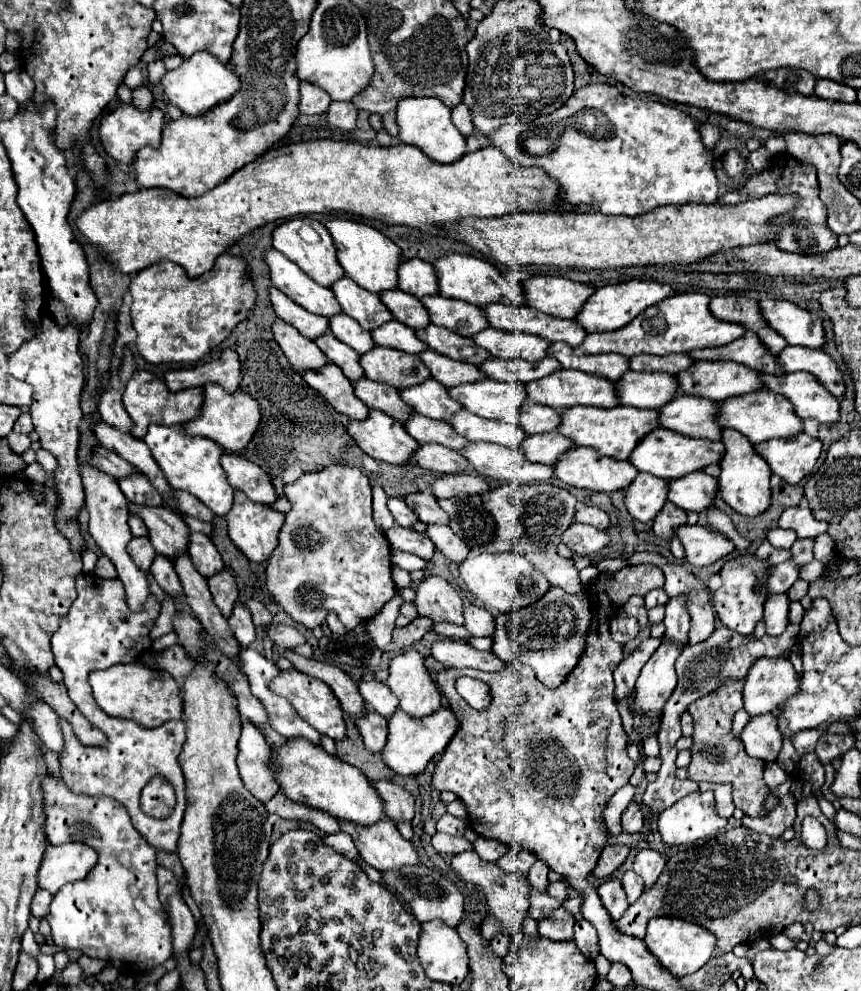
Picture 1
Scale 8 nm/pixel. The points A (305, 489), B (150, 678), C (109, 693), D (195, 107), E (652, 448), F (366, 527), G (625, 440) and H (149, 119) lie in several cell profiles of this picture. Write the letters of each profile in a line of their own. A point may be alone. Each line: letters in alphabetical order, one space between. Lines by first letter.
A F
B C
D
E
G
H

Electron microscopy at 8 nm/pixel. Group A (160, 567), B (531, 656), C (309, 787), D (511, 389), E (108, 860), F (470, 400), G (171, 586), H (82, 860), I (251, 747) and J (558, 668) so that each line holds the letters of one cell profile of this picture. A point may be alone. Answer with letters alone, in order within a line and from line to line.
A G
B J
C
D F
E
H
I

